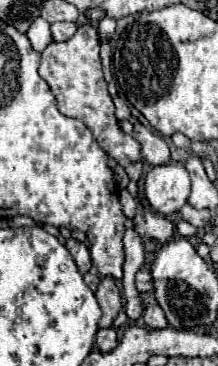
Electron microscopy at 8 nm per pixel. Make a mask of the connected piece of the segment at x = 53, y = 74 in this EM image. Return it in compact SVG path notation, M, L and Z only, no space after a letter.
M86 22L78 26L76 34L70 40L48 44L40 56L40 76L48 82L50 90L54 92L58 110L64 116L82 120L94 134L100 148L128 172L130 180L138 180L142 174L140 142L132 136L126 136L118 124L118 118L114 116L114 102L108 94L108 84L104 80L100 62L100 36L96 24Z

